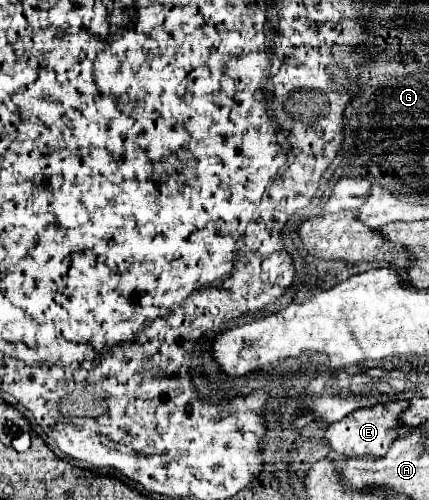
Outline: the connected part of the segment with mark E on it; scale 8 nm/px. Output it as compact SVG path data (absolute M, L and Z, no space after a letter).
M405 400L401 402L387 402L387 404L375 404L369 408L359 408L345 416L345 420L339 420L335 424L329 424L325 428L325 440L329 446L337 452L345 454L359 454L359 456L381 456L387 454L391 442L393 442L393 430L399 426L399 414L407 408L409 404Z

